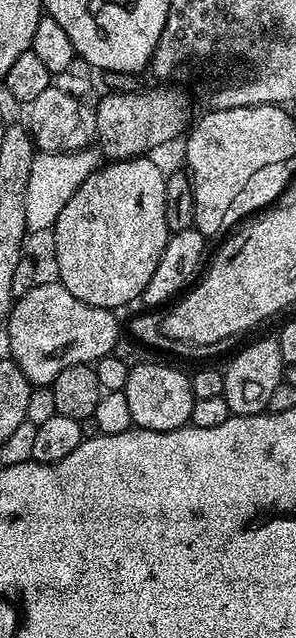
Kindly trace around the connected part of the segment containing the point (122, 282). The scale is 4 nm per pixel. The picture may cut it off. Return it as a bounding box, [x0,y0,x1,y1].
[52,156,172,310]

